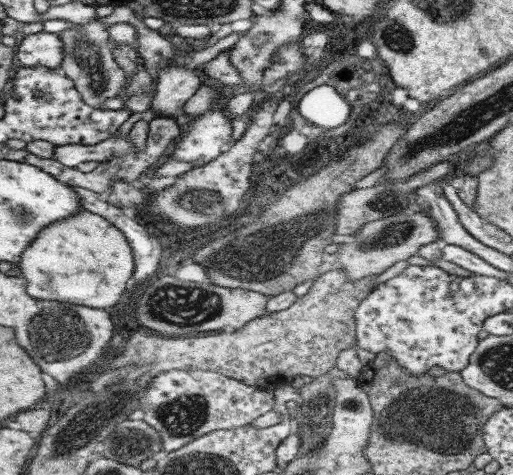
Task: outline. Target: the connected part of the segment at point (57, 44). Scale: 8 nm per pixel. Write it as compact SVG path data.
M37 32L23 37L21 44L16 47L16 62L17 65L26 66L29 68L38 68L46 66L50 69L61 69L64 59L63 38L56 33Z

